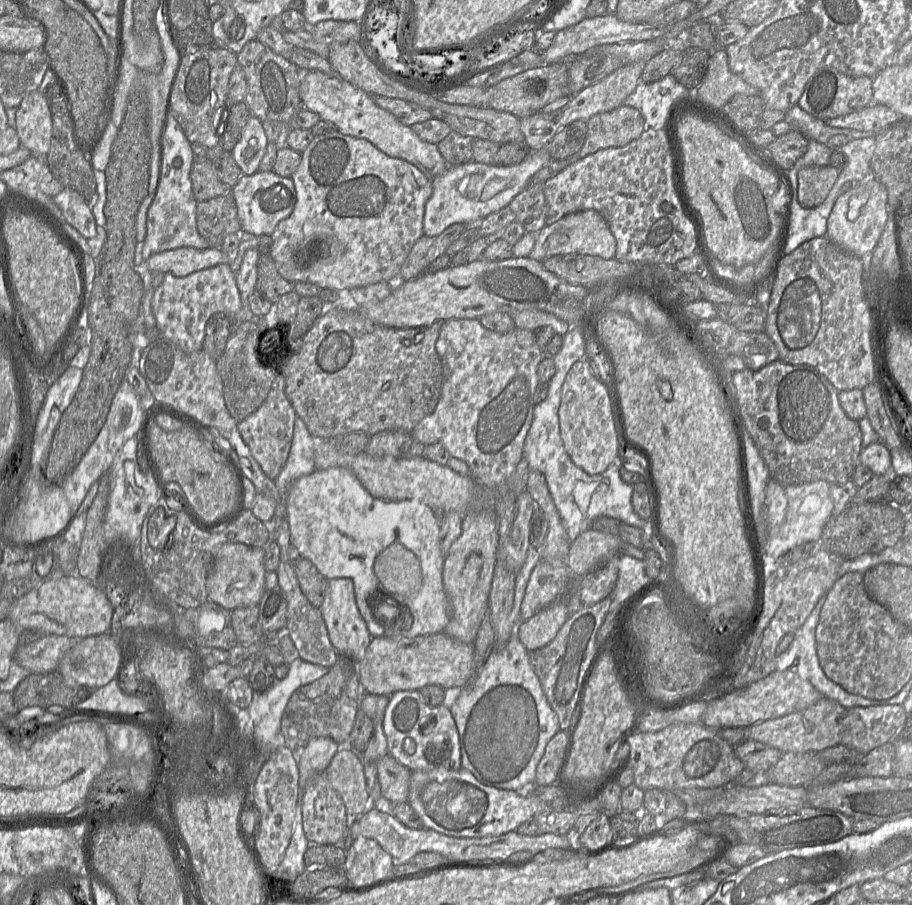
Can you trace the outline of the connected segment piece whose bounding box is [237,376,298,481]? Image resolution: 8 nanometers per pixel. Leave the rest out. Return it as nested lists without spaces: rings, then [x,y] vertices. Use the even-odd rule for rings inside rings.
[[[276,376],[264,403],[252,414],[237,424],[238,430],[248,445],[252,456],[263,472],[275,480],[285,465],[292,445],[294,423],[297,414],[285,394],[285,379]]]

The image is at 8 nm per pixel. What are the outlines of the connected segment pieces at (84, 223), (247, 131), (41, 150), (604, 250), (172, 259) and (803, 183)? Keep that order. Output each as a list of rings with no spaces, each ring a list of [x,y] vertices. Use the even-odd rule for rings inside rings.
[[[64,188],[54,197],[55,203],[61,209],[66,221],[84,238],[96,235],[96,221],[90,204],[77,191]]]
[[[252,115],[244,127],[240,141],[231,151],[243,175],[253,175],[258,171],[267,144],[268,138],[262,121]]]
[[[38,90],[30,92],[21,101],[16,111],[16,132],[22,146],[29,149],[33,156],[46,157],[52,137],[52,116],[47,97]]]
[[[583,210],[565,215],[551,225],[545,225],[538,233],[533,249],[527,257],[543,262],[554,255],[582,254],[604,259],[615,257],[616,239],[604,217],[595,210]]]
[[[182,247],[152,255],[145,261],[149,272],[172,273],[185,277],[196,271],[231,262],[221,248],[195,249]]]
[[[810,165],[798,172],[797,199],[804,208],[822,204],[838,179],[840,171],[831,165]]]

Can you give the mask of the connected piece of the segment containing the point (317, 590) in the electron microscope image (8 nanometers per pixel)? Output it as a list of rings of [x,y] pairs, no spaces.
[[[302,558],[294,570],[302,593],[314,607],[320,609],[328,580],[307,559]]]

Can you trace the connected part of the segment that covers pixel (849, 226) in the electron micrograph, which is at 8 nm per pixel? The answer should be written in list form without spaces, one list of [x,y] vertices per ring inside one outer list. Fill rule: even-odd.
[[[874,175],[848,183],[851,183],[851,188],[838,197],[830,212],[826,237],[842,250],[868,258],[876,247],[888,219],[887,189]]]

